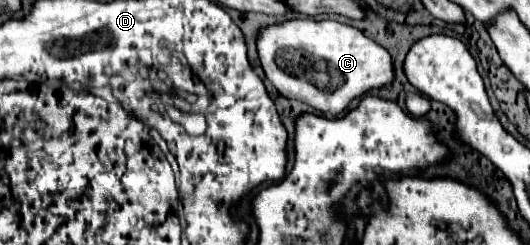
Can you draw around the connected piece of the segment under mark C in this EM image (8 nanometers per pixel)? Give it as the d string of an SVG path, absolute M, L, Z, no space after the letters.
M290 19L284 23L262 27L256 39L256 51L258 51L258 59L266 77L270 79L270 83L278 89L282 97L302 101L328 117L336 117L344 113L354 99L366 95L370 89L392 87L396 79L392 55L382 45L366 37L360 29L338 23L338 21Z

